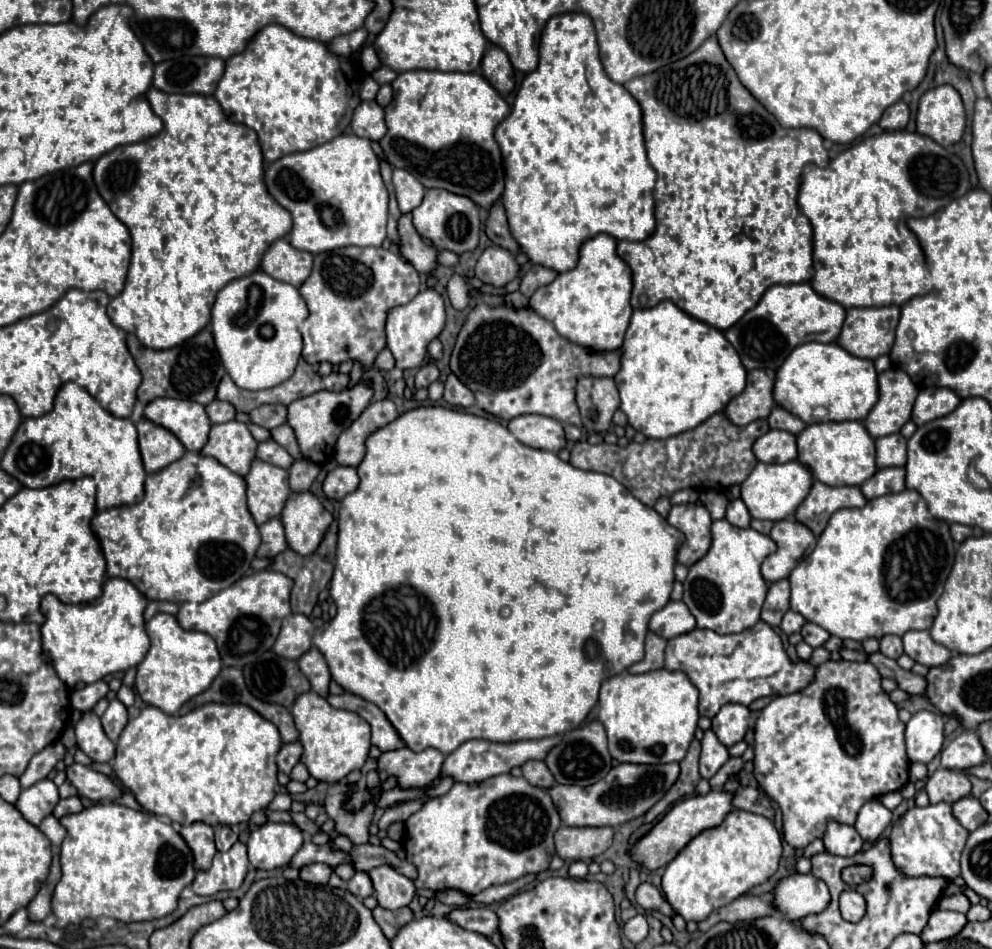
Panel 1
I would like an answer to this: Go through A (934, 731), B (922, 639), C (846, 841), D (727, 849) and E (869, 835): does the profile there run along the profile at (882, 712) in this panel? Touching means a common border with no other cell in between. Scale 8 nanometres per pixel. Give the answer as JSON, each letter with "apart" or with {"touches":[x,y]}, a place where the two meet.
{"A":{"touches":[905,744]},"B":"apart","C":{"touches":[838,822]},"D":{"touches":[781,836]},"E":{"touches":[861,807]}}

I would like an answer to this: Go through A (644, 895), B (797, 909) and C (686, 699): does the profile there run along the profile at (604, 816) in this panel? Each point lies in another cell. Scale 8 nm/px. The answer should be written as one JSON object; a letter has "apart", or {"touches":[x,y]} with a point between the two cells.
{"A":"apart","B":"apart","C":{"touches":[647,764]}}

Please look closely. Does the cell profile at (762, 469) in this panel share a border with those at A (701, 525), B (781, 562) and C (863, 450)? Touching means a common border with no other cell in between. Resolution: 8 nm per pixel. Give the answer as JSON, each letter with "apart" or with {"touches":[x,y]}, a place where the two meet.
{"A":"apart","B":{"touches":[781,519]},"C":{"touches":[807,467]}}

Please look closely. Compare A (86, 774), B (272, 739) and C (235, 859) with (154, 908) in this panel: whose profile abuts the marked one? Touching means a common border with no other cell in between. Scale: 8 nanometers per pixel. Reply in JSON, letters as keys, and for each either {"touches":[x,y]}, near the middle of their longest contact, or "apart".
{"A":{"touches":[104,800]},"B":{"touches":[158,816]},"C":{"touches":[194,877]}}

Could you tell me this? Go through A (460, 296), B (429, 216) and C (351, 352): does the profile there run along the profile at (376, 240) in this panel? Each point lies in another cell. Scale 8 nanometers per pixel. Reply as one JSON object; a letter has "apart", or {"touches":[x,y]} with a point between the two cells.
{"A":"apart","B":"apart","C":{"touches":[346,247]}}

